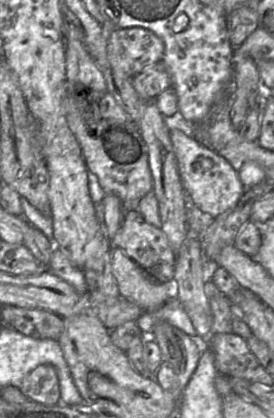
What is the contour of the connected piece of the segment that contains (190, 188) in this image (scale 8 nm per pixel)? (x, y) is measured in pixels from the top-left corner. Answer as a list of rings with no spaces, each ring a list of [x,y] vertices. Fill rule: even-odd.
[[[169,128],[169,133],[182,185],[195,205],[213,218],[234,207],[246,191],[239,172],[222,156],[181,129]]]

